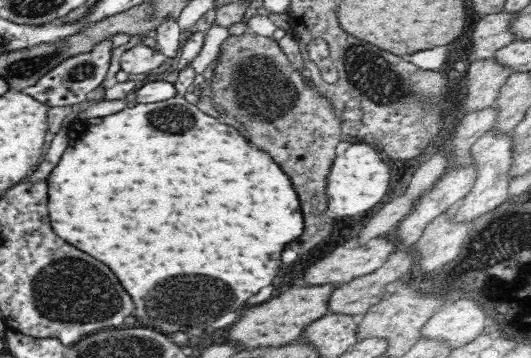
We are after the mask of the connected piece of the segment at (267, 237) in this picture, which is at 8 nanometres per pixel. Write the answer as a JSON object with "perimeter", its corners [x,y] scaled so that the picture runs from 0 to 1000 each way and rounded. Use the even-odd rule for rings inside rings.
{"perimeter":[[[367,87],[350,109],[343,131],[343,148],[330,182],[335,212],[330,229],[333,263],[313,282],[294,282],[294,288],[258,288],[250,299],[237,296],[237,304],[202,321],[198,327],[168,330],[162,335],[145,332],[128,355],[132,372],[132,399],[128,416],[121,422],[113,455],[98,472],[90,494],[90,584],[96,634],[109,662],[128,673],[132,684],[147,690],[151,701],[162,701],[166,712],[181,718],[185,729],[200,735],[215,768],[226,779],[234,807],[249,824],[260,869],[256,880],[264,885],[305,885],[305,897],[328,897],[328,908],[339,908],[347,919],[392,919],[399,913],[403,897],[422,891],[426,902],[437,902],[429,880],[452,880],[452,863],[460,858],[460,841],[486,818],[493,802],[508,796],[512,779],[524,763],[527,746],[527,707],[531,696],[554,673],[569,640],[573,640],[573,606],[565,595],[561,573],[561,545],[550,528],[550,511],[542,489],[512,450],[512,439],[497,422],[475,416],[475,405],[448,377],[448,366],[433,349],[411,344],[403,327],[380,316],[367,291],[356,288],[347,274],[347,260],[354,254],[358,237],[365,237],[369,196],[362,190],[362,170],[369,165],[380,137],[388,87]],[[343,763],[343,785],[313,785],[320,774],[335,774]]]}

